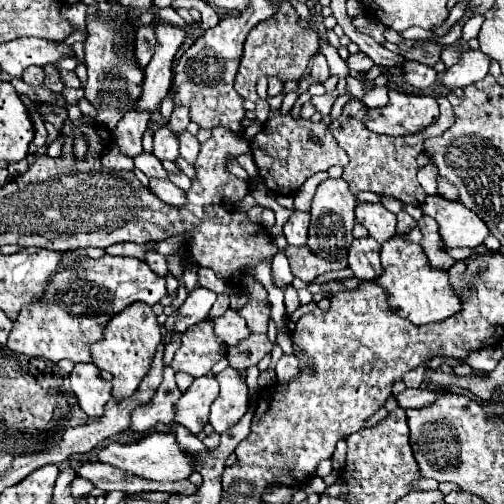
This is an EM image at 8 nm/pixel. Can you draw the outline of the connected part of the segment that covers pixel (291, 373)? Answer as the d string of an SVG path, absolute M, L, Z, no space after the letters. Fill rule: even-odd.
M283 355L275 367L277 371L277 381L283 385L283 383L289 383L293 381L293 377L297 377L297 373L301 373L299 369L299 361L295 355Z

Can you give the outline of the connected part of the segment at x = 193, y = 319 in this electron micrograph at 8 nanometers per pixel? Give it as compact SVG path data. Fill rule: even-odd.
M203 287L193 289L187 295L185 303L179 307L179 315L175 313L175 315L167 317L167 321L163 325L163 343L165 345L171 343L175 333L181 337L185 333L185 329L189 329L189 327L197 325L199 321L207 319L207 313L213 307L213 303L215 303L215 293L213 291L203 289Z

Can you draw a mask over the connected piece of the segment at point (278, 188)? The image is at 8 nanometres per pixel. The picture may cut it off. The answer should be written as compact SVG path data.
M281 109L271 111L263 129L249 141L251 147L251 155L255 159L255 165L259 169L259 177L263 179L263 183L267 185L267 189L271 189L273 193L283 193L283 195L295 195L299 191L299 187L315 173L319 171L327 171L333 165L345 167L349 163L347 153L337 145L335 137L329 135L329 125L323 121L313 121L313 119L293 119L291 113L281 113Z

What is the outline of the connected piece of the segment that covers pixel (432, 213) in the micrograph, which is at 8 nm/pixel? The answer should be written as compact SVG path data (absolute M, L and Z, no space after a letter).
M427 195L421 211L439 223L443 243L447 247L479 247L491 235L487 225L463 203L443 201L443 197Z

